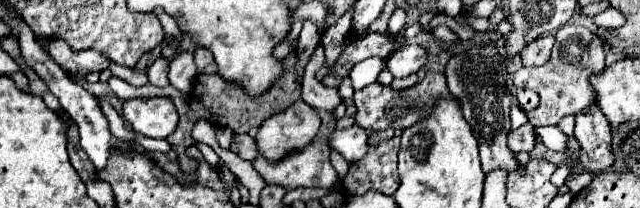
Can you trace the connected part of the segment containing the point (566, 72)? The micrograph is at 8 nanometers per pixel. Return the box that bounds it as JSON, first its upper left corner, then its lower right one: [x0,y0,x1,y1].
[513,25,605,127]

